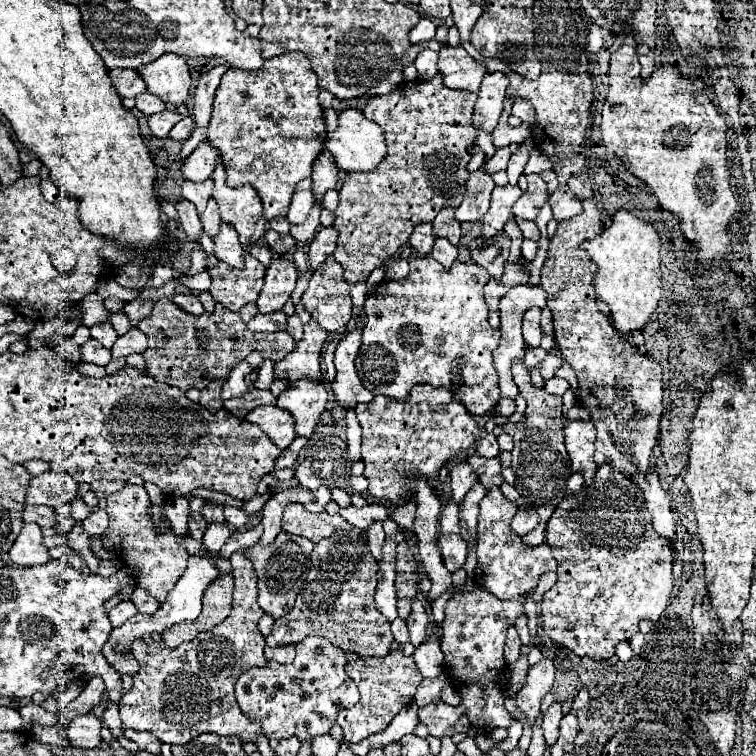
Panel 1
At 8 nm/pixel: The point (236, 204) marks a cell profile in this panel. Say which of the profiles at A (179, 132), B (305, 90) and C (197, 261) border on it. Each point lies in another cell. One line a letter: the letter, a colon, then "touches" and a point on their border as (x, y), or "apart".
A: apart
B: touches (257, 194)
C: apart

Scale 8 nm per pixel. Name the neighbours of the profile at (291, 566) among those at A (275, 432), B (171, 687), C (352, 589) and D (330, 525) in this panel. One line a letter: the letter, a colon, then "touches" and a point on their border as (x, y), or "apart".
A: apart
B: touches (257, 583)
C: touches (302, 586)
D: touches (299, 535)

